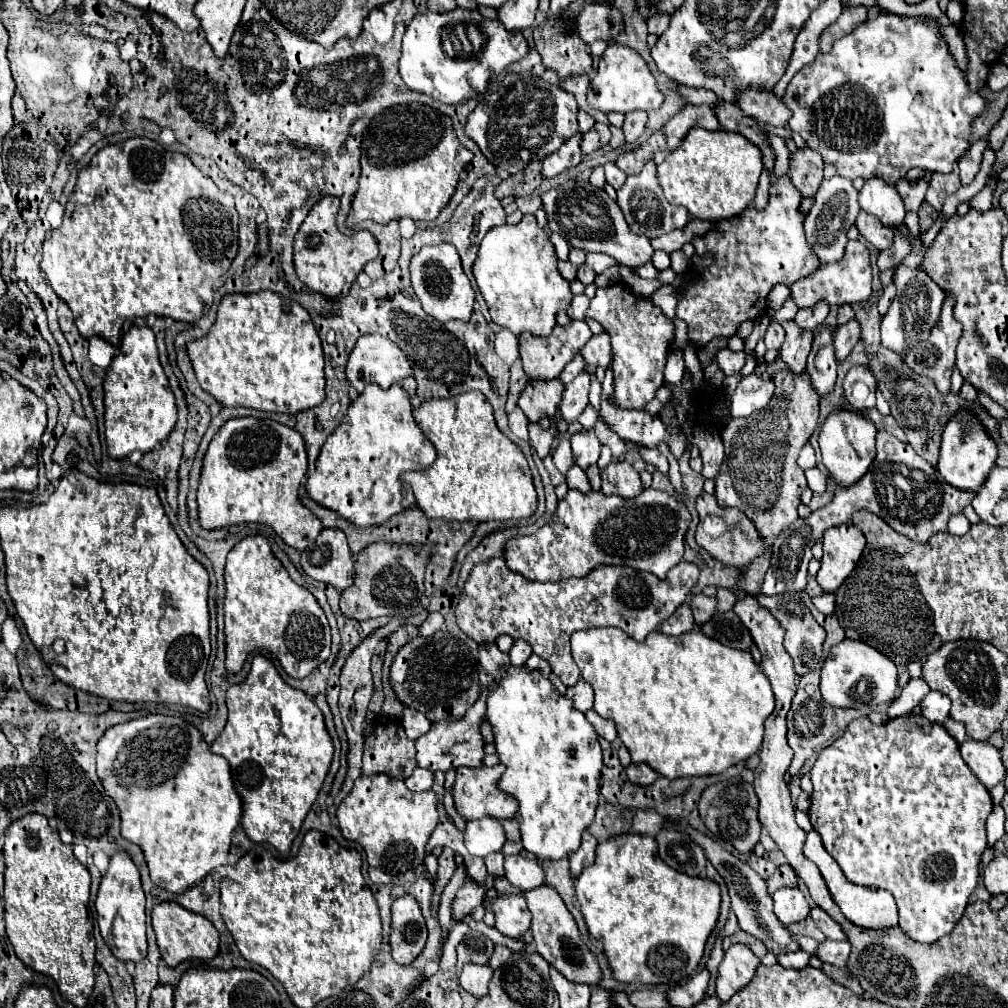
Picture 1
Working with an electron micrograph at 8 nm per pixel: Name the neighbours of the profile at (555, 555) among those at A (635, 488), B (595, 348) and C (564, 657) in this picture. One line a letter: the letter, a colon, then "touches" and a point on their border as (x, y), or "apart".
A: touches (620, 495)
B: apart
C: touches (589, 572)

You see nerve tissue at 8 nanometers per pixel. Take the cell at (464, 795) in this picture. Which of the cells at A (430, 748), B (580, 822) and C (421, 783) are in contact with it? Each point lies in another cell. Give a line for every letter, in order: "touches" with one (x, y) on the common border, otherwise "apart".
A: touches (467, 766)
B: touches (504, 791)
C: apart

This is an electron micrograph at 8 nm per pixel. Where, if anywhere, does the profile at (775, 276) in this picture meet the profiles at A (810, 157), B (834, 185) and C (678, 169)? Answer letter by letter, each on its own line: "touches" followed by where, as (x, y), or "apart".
A: touches (794, 185)
B: touches (810, 242)
C: touches (735, 216)

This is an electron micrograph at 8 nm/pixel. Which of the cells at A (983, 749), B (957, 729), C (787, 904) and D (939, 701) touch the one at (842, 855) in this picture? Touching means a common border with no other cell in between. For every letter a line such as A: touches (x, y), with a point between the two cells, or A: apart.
A: touches (971, 769)
B: touches (949, 734)
C: apart
D: touches (929, 720)

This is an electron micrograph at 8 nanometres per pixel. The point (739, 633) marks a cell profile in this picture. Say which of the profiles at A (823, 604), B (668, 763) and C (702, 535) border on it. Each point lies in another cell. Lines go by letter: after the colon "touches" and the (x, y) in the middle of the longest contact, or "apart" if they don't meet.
A: apart
B: touches (728, 645)
C: apart

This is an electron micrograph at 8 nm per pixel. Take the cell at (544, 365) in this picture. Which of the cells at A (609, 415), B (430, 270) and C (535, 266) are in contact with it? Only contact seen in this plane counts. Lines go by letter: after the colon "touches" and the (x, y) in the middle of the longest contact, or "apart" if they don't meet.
A: apart
B: apart
C: touches (535, 334)

